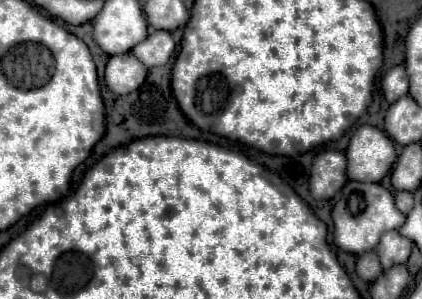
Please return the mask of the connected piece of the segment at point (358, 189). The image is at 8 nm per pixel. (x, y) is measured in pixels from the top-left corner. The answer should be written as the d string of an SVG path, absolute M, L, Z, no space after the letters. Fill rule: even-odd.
M347 182L341 192L335 196L333 204L333 240L335 246L349 254L363 254L377 246L379 236L387 230L397 230L403 226L405 214L395 208L393 194L383 188L381 184L367 184L367 182Z

